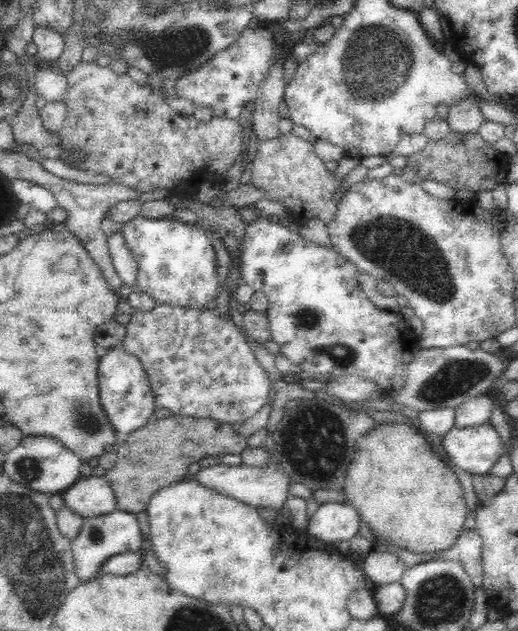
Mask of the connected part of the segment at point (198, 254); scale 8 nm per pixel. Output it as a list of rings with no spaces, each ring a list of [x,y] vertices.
[[[138,215],[123,224],[126,246],[136,260],[139,291],[150,294],[156,304],[206,311],[206,302],[218,296],[217,258],[212,240],[201,228],[178,219],[151,219]]]

